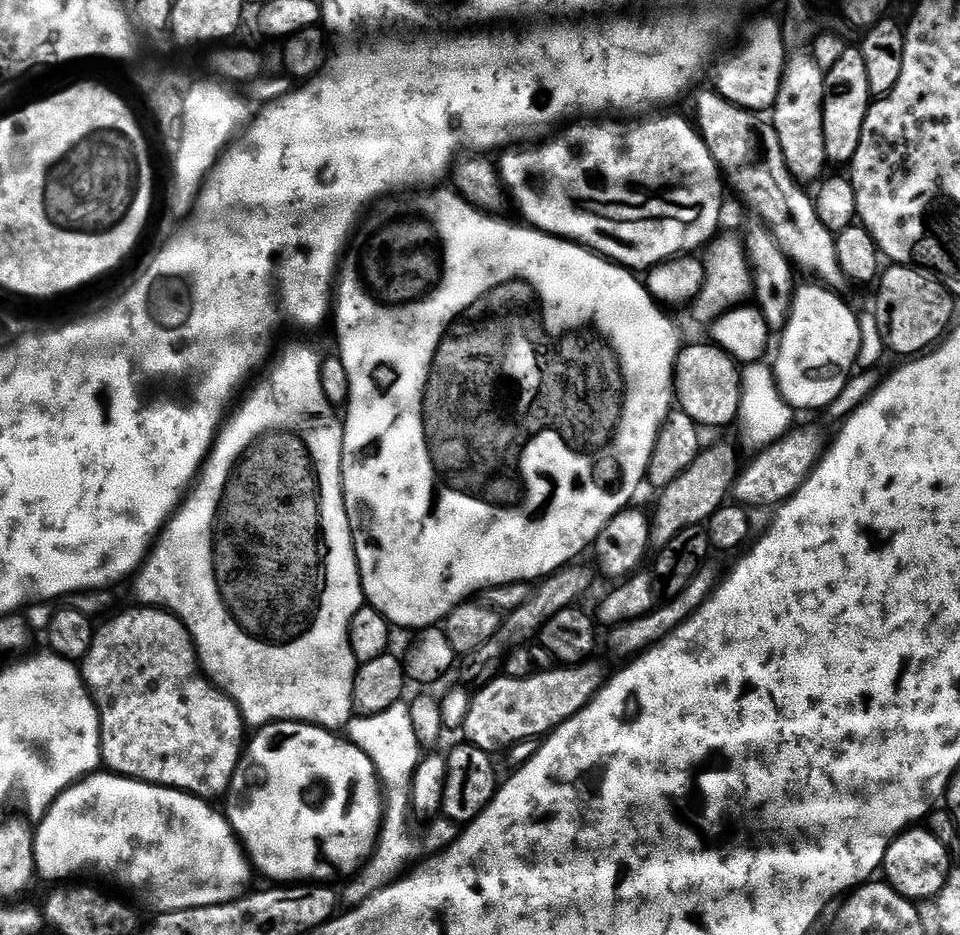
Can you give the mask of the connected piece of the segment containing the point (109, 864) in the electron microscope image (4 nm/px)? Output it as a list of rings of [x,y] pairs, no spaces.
[[[93,774],[80,781],[79,784],[73,784],[67,788],[60,797],[57,798],[48,807],[48,812],[44,815],[44,819],[39,821],[38,827],[35,829],[35,855],[36,865],[35,871],[41,876],[44,875],[48,880],[56,880],[52,882],[68,882],[79,872],[97,872],[100,876],[109,876],[116,884],[121,884],[124,888],[148,888],[152,884],[152,904],[161,913],[177,912],[178,910],[186,910],[187,908],[205,908],[206,906],[214,906],[215,904],[229,904],[231,900],[239,900],[245,895],[248,883],[254,877],[254,869],[246,859],[245,853],[242,851],[242,845],[236,839],[235,832],[232,831],[231,824],[223,815],[220,816],[212,809],[213,805],[207,800],[201,800],[199,796],[191,796],[189,792],[179,792],[177,788],[162,788],[159,784],[145,784],[142,780],[129,780],[127,776],[118,776],[115,774],[104,774],[108,776],[100,776],[101,774]]]

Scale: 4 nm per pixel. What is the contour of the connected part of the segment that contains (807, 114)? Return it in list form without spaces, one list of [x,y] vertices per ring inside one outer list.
[[[789,51],[784,64],[782,86],[778,86],[778,98],[770,109],[770,123],[790,174],[804,186],[815,185],[825,175],[824,167],[830,164],[824,137],[825,94],[826,70],[816,61],[815,55]]]

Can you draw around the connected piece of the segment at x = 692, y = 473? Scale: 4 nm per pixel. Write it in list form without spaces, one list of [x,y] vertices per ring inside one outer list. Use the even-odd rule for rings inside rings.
[[[724,440],[709,448],[707,445],[694,458],[689,468],[659,493],[660,505],[656,508],[656,517],[653,515],[650,520],[651,543],[661,548],[687,527],[703,525],[711,520],[712,515],[729,499],[737,475],[735,446]]]

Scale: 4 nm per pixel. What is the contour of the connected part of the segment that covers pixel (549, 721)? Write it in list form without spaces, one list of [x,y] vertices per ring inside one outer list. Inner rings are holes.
[[[592,663],[557,666],[536,674],[540,676],[529,674],[523,678],[496,680],[486,685],[472,697],[470,714],[466,714],[462,729],[463,739],[483,752],[496,754],[499,748],[508,748],[511,744],[520,744],[523,740],[551,733],[571,716],[577,716],[604,687],[605,677],[600,677],[599,666]]]

